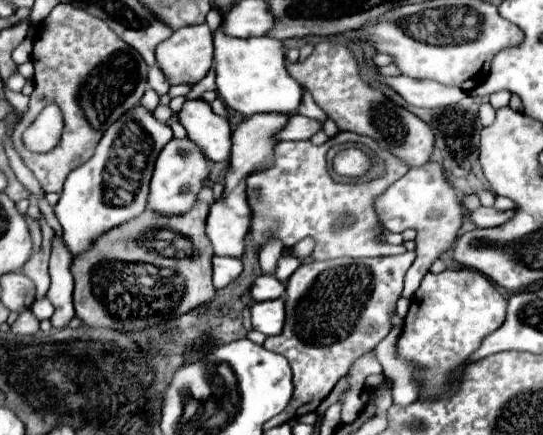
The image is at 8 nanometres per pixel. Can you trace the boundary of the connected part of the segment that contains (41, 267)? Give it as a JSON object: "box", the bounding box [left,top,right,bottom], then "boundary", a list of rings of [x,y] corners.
{"box":[23,217,53,299],"boundary":[[[41,217],[41,231],[43,231],[43,249],[41,249],[41,253],[33,253],[31,259],[23,267],[23,273],[37,287],[37,299],[43,299],[47,295],[47,289],[49,289],[47,261],[49,261],[49,243],[51,243],[51,237],[53,237],[53,229],[45,223],[43,217]]]}

